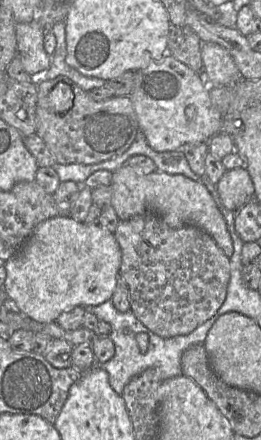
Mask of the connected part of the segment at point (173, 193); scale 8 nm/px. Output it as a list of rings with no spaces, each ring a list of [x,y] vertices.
[[[125,164],[112,172],[110,186],[113,191],[111,206],[120,220],[153,213],[174,229],[195,226],[207,232],[228,258],[232,256],[233,241],[225,218],[203,183],[193,181],[181,174],[172,175],[160,171],[142,173]]]

